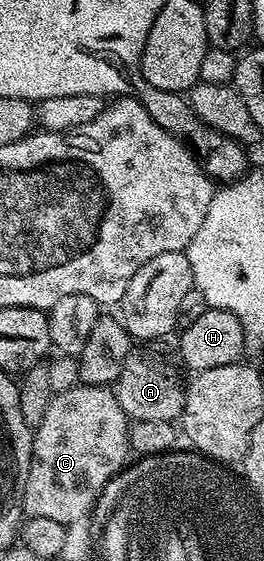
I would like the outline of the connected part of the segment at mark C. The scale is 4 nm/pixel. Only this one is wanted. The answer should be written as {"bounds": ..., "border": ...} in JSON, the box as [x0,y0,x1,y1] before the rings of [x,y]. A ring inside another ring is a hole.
{"bounds":[23,383,128,527],"border":[[[80,383],[64,393],[54,394],[45,419],[33,429],[31,470],[23,496],[24,514],[57,519],[57,523],[68,527],[83,516],[86,518],[102,489],[128,464],[128,428],[128,415],[115,398],[114,388]]]}

